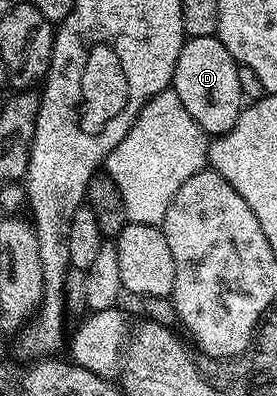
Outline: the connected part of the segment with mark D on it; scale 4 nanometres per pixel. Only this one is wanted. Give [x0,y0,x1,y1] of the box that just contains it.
[173,35,245,137]

